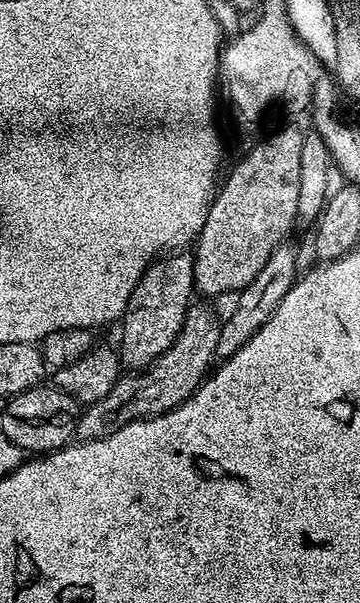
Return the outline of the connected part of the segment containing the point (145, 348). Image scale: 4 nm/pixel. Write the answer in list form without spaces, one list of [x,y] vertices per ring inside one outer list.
[[[175,251],[170,255],[164,255],[154,261],[143,272],[143,278],[137,283],[137,287],[133,287],[133,295],[129,295],[129,303],[125,307],[121,318],[121,326],[123,325],[123,334],[119,337],[119,345],[117,344],[117,352],[119,360],[124,366],[127,365],[131,371],[146,371],[159,356],[165,351],[169,351],[169,347],[177,339],[177,335],[181,331],[181,327],[187,318],[187,310],[193,304],[191,293],[196,290],[195,280],[193,279],[193,257],[187,251]]]

